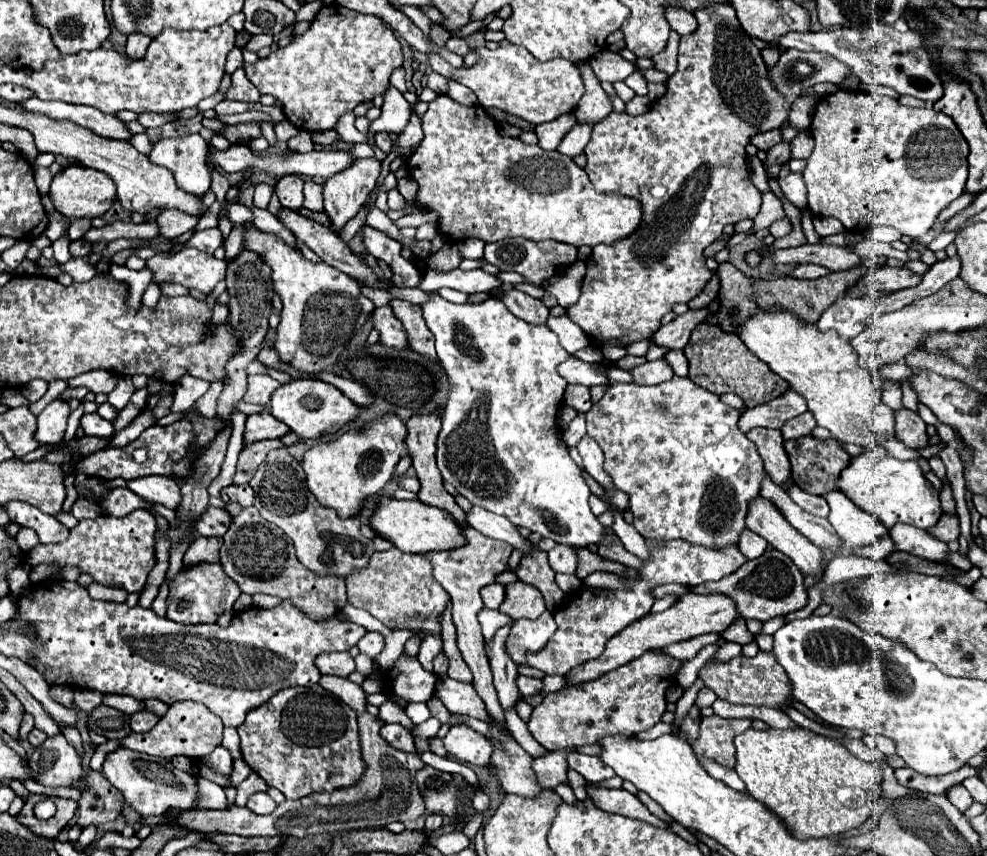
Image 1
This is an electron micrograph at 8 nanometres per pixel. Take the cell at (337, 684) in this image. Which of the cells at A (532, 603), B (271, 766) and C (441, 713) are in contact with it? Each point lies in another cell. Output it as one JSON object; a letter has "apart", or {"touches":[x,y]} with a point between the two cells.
{"A":"apart","B":{"touches":[338,697]},"C":"apart"}

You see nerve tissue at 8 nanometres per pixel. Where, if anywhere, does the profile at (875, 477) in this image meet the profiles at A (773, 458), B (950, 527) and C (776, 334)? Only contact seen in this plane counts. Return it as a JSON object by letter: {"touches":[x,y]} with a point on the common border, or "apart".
{"A":"apart","B":{"touches":[937,521]},"C":{"touches":[889,454]}}

